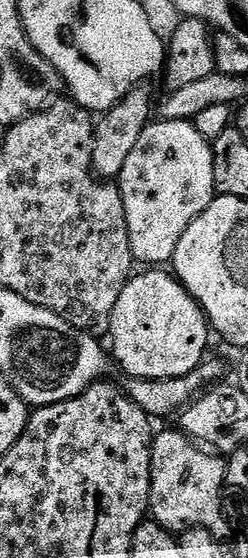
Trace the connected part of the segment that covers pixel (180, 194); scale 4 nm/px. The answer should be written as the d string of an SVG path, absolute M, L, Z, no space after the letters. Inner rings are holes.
M152 121L125 160L117 179L125 204L129 248L136 263L159 268L175 257L175 248L185 228L209 208L217 196L213 184L211 143L197 132L194 121Z

